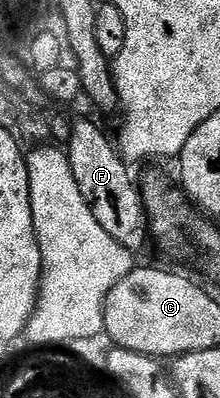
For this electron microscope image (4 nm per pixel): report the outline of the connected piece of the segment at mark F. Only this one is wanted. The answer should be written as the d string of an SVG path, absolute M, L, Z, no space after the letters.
M75 118L70 125L65 151L79 191L102 228L125 250L140 253L146 240L149 240L145 204L138 183L133 183L126 159L121 157L112 139L108 139L95 123L85 118Z

